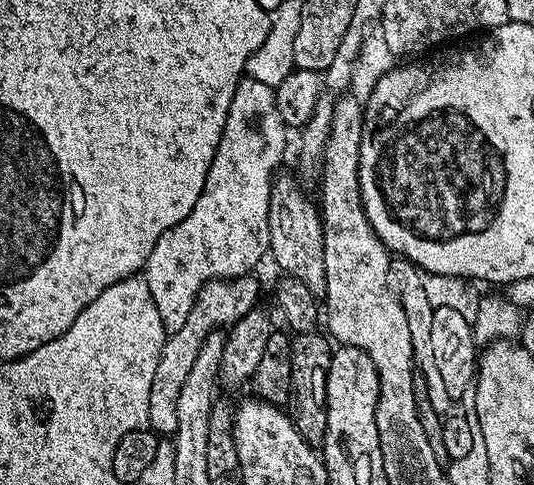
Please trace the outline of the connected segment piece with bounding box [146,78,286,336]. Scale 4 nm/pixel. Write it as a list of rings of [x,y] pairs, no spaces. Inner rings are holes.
[[[242,78],[236,83],[222,138],[218,142],[214,162],[210,162],[210,170],[206,174],[198,202],[194,202],[190,214],[186,214],[182,222],[168,228],[162,238],[158,238],[150,254],[146,265],[146,279],[154,298],[154,306],[158,306],[158,318],[162,318],[162,326],[168,336],[176,334],[186,325],[186,318],[190,318],[195,306],[196,295],[205,283],[217,278],[243,275],[246,268],[254,267],[263,256],[269,255],[268,203],[274,175],[272,163],[284,150],[286,133],[286,127],[274,108],[273,91],[265,83],[249,78]]]

